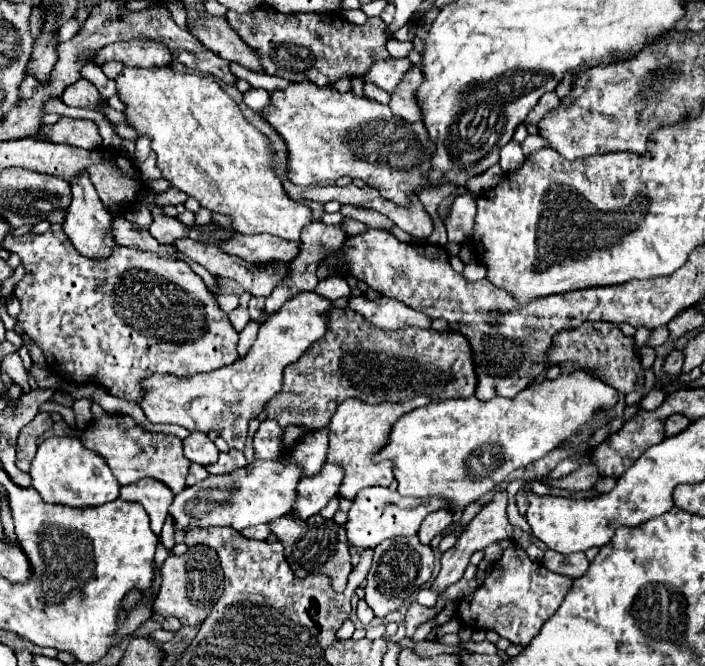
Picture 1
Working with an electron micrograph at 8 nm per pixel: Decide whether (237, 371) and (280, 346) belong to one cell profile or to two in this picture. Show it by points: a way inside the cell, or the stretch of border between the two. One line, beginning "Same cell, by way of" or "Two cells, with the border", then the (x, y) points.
Same cell, by way of (257, 357)

